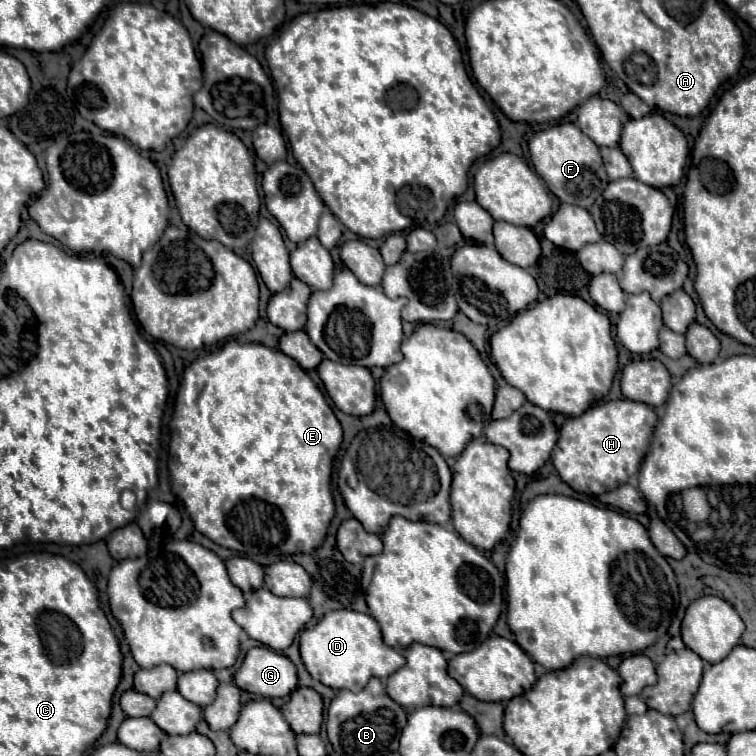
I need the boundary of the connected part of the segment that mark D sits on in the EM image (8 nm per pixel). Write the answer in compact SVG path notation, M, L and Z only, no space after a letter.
M350 609L330 611L312 629L304 629L300 633L300 655L312 679L332 689L348 689L354 693L362 691L370 677L386 679L406 663L402 655L382 641L380 627L372 615Z

